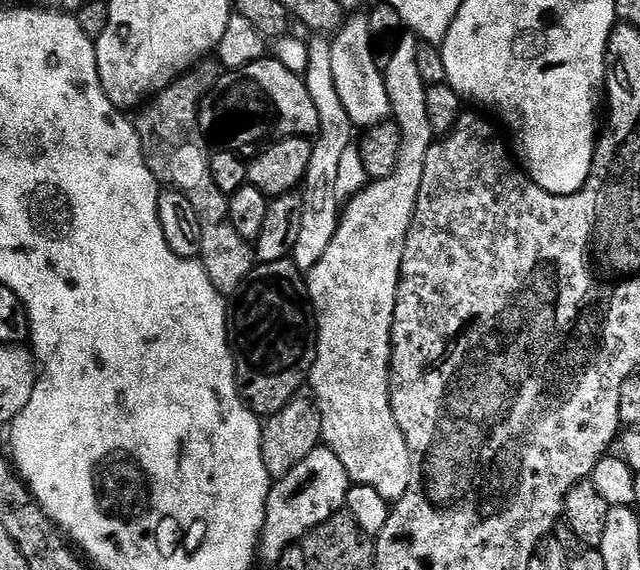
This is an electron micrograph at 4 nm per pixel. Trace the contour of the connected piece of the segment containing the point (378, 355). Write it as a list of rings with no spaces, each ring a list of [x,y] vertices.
[[[406,35],[394,47],[390,62],[385,62],[384,72],[392,117],[402,136],[398,162],[387,178],[371,180],[364,189],[345,202],[338,230],[332,237],[327,253],[306,277],[318,331],[318,346],[308,374],[308,389],[322,416],[322,441],[325,448],[334,452],[340,463],[344,463],[353,484],[372,487],[391,503],[399,501],[404,491],[408,491],[410,456],[408,443],[390,406],[390,332],[394,326],[406,236],[420,195],[420,179],[424,179],[424,159],[436,140],[428,123],[428,87],[420,79],[420,70],[416,67],[419,42],[413,36]]]

